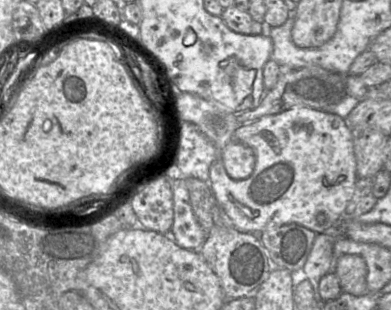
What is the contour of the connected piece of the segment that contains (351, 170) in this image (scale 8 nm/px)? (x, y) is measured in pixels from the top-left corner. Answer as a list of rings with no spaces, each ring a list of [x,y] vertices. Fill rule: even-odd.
[[[293,107],[242,124],[234,132],[234,141],[253,151],[255,167],[252,174],[243,180],[233,180],[220,158],[209,170],[208,183],[229,223],[239,231],[255,234],[269,226],[285,224],[298,224],[316,234],[338,232],[338,224],[345,216],[358,179],[351,129],[346,119],[309,107]]]

